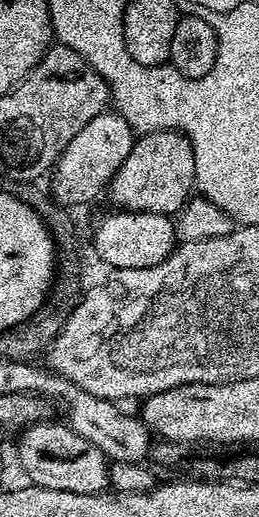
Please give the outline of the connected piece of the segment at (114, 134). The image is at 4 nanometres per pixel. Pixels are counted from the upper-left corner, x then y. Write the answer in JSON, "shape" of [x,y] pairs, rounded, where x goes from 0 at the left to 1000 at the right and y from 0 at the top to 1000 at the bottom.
{"shape":[[[402,215],[375,221],[324,246],[305,250],[305,257],[263,275],[259,288],[208,315],[197,335],[197,340],[205,338],[197,366],[189,364],[205,389],[243,400],[286,400],[282,397],[320,397],[351,391],[386,373],[394,379],[394,373],[417,364],[417,354],[436,346],[440,335],[490,308],[490,298],[514,286],[525,271],[521,255],[448,215]]]}

